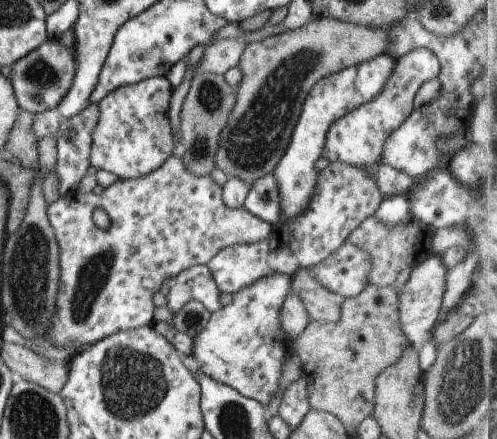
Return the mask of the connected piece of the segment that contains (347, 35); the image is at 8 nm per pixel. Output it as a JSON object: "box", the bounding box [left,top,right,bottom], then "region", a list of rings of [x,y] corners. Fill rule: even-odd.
{"box":[214,18,396,183],"region":[[[319,18],[309,21],[307,24],[304,24],[295,30],[288,30],[279,34],[268,36],[263,40],[255,40],[254,42],[252,41],[245,44],[240,59],[236,64],[241,73],[239,84],[237,88],[235,88],[236,99],[233,108],[229,113],[227,122],[217,137],[217,144],[214,154],[214,166],[218,168],[218,170],[221,170],[225,176],[240,178],[244,183],[246,181],[256,181],[258,178],[272,173],[276,168],[276,164],[279,162],[280,156],[285,152],[286,146],[290,141],[294,126],[296,125],[300,112],[302,111],[304,100],[310,93],[310,90],[314,87],[314,84],[317,83],[319,79],[325,78],[330,74],[339,72],[347,67],[355,66],[356,64],[361,64],[363,61],[369,60],[371,57],[384,53],[384,50],[388,47],[388,42],[390,41],[388,38],[388,30],[393,25],[396,25],[396,22],[392,23],[385,29],[369,29],[368,27],[362,27],[361,25],[354,25],[351,23],[344,23],[335,19]]]}

